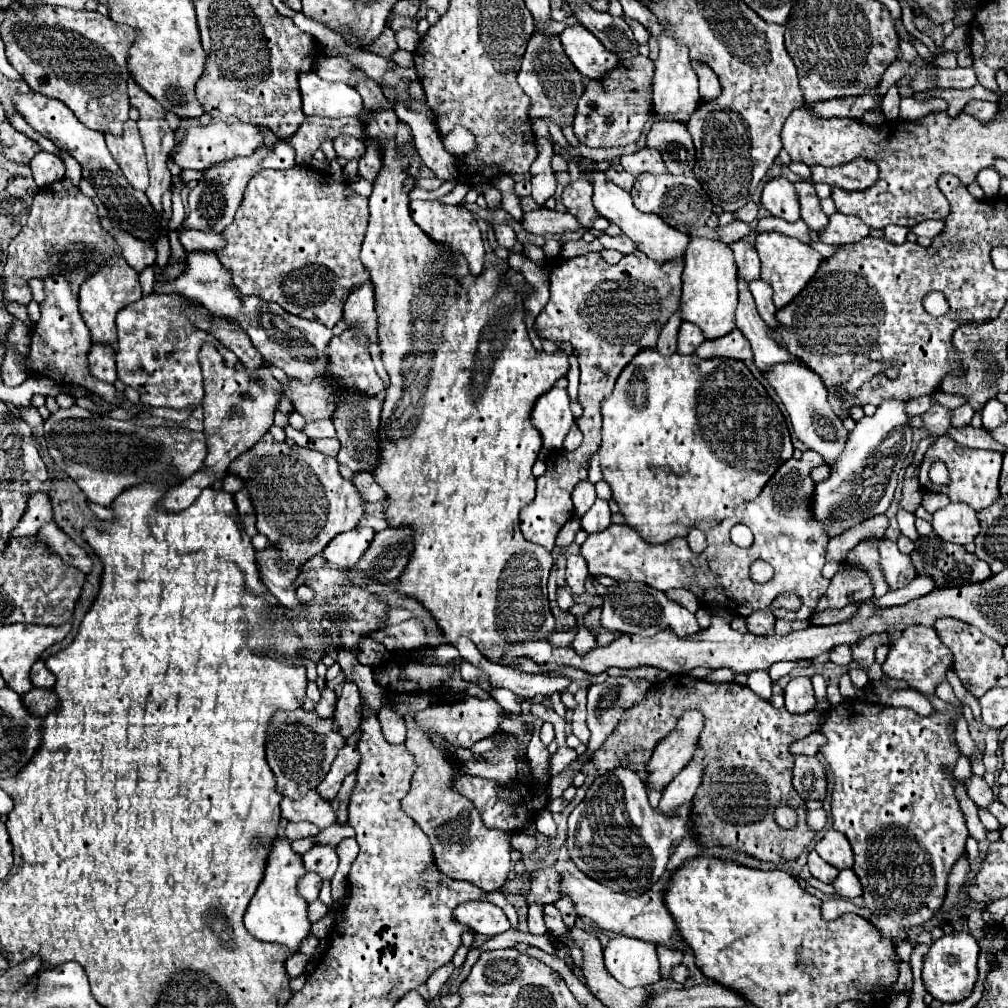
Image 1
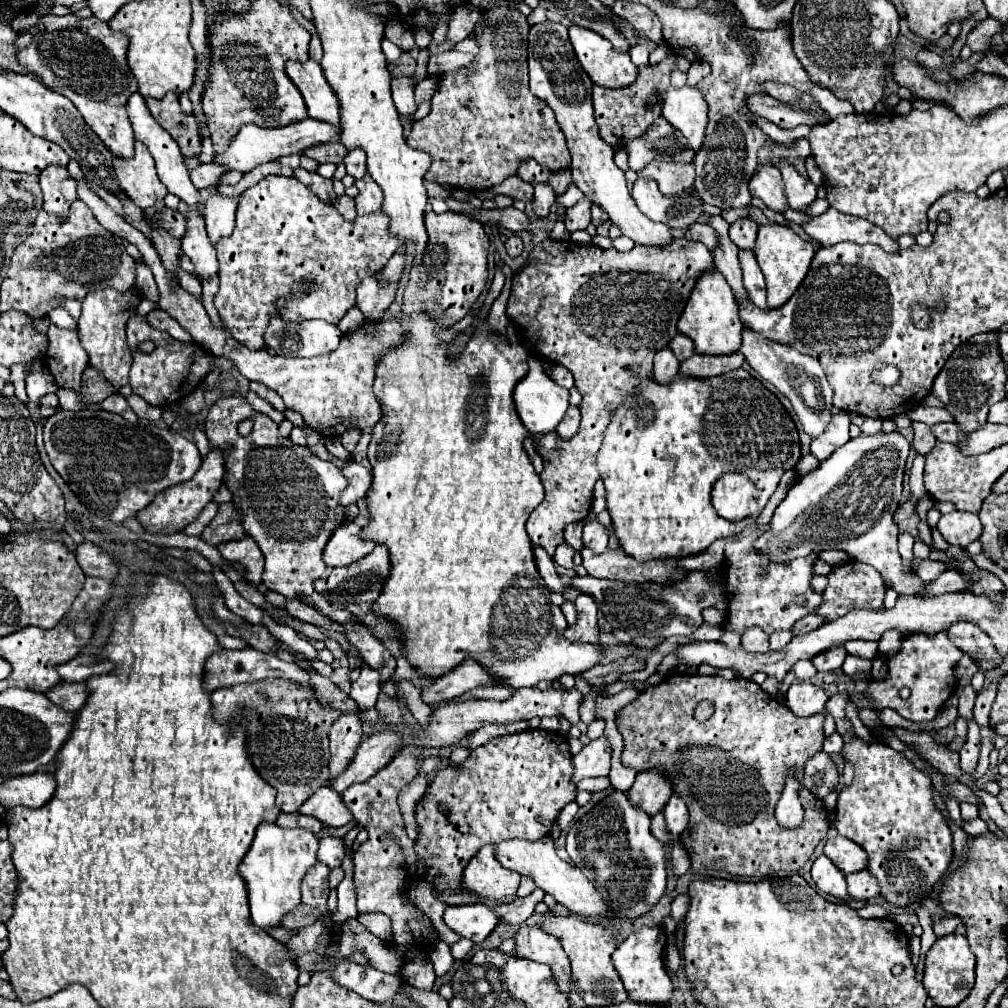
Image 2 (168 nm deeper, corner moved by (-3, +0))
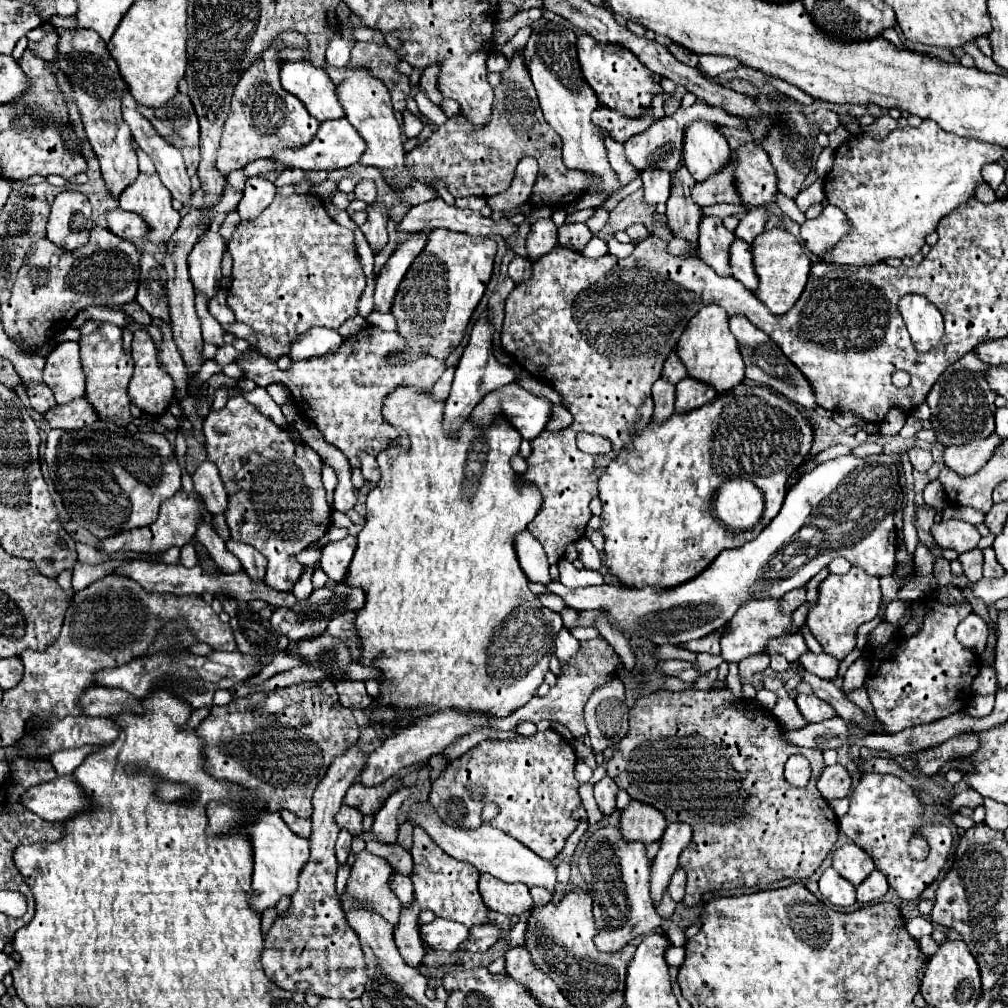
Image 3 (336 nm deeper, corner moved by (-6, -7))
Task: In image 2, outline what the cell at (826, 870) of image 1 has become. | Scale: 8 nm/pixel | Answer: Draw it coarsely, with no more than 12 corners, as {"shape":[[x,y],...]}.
{"shape":[[822,854],[812,864],[816,886],[848,898],[844,874]]}

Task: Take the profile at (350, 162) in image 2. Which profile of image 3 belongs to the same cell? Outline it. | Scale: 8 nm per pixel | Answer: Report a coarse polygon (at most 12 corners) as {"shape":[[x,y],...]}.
{"shape":[[361,179],[355,185],[355,197],[375,201],[375,183]]}

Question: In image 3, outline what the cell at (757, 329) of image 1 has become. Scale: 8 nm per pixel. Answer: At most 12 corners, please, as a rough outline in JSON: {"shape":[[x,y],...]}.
{"shape":[[719,217],[699,223],[699,257],[731,277],[735,235]]}

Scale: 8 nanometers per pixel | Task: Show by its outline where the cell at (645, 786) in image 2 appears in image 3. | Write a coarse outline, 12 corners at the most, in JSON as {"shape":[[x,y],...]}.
{"shape":[[637,799],[623,809],[627,841],[661,839],[667,821],[659,809]]}

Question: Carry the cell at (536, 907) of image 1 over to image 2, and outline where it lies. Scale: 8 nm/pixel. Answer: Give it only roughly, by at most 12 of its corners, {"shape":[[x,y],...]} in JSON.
{"shape":[[538,926],[514,934],[514,956],[548,964],[570,994],[570,960]]}

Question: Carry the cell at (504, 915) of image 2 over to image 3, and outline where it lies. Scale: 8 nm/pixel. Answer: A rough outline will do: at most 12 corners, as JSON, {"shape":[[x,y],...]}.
{"shape":[[475,925],[459,949],[487,951],[497,943],[499,925]]}

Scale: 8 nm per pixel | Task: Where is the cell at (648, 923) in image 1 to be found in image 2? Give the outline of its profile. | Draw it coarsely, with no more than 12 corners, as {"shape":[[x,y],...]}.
{"shape":[[550,836],[498,842],[496,860],[582,918],[612,916]]}

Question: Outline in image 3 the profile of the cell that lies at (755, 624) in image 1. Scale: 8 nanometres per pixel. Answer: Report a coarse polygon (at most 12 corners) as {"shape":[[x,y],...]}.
{"shape":[[755,653],[739,663],[739,677],[747,681],[769,667],[767,653]]}

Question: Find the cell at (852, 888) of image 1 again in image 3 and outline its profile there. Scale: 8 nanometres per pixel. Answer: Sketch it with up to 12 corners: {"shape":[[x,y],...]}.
{"shape":[[873,871],[859,887],[857,901],[869,903],[887,893],[887,879]]}

